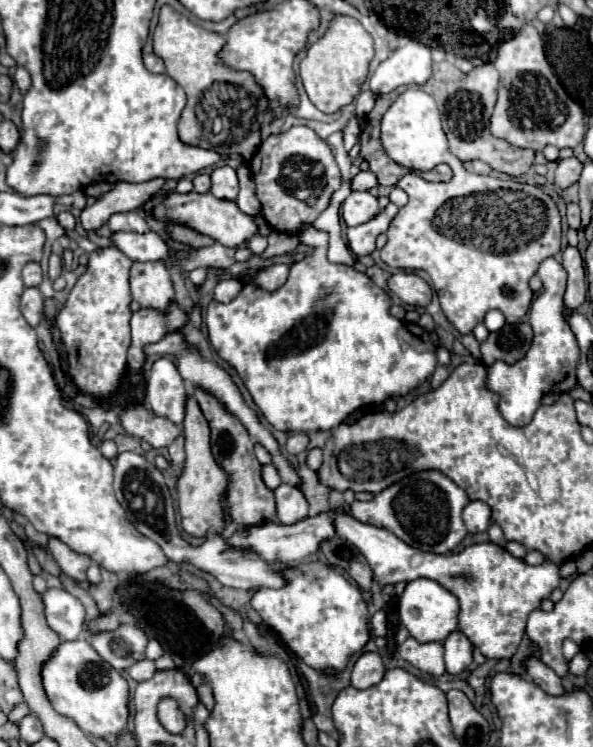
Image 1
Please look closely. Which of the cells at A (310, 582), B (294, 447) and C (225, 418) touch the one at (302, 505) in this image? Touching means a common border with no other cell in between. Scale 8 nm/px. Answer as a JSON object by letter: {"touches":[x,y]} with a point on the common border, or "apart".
{"A":"apart","B":"apart","C":{"touches":[275,505]}}

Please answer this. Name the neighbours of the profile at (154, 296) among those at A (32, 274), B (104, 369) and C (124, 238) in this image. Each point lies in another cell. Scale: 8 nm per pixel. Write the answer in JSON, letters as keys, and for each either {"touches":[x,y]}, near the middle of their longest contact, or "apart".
{"A":"apart","B":{"touches":[129,282]},"C":{"touches":[150,260]}}

